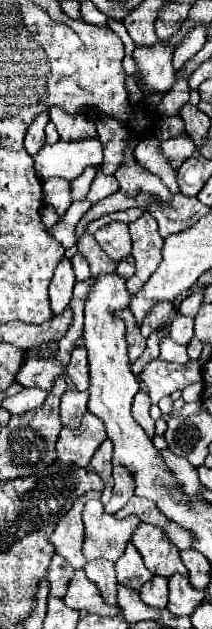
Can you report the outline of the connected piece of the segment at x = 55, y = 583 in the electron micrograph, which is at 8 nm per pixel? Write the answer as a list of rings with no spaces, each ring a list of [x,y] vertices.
[[[55,556],[51,560],[47,580],[49,581],[50,595],[63,598],[67,592],[67,584],[71,580],[71,566],[61,556]]]

